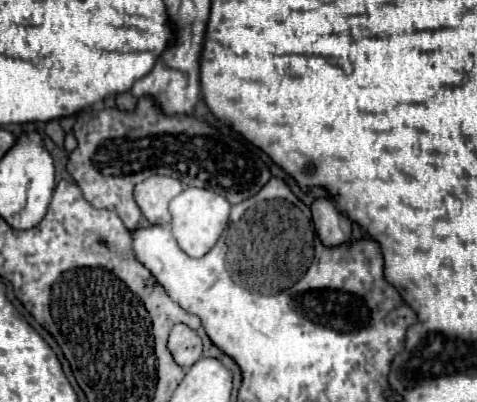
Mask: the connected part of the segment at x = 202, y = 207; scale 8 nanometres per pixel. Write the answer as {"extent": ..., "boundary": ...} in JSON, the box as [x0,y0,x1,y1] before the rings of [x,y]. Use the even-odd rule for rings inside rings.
{"extent":[170,187,232,257],"boundary":[[[188,187],[180,195],[176,195],[170,201],[170,213],[172,213],[170,229],[172,229],[172,235],[176,237],[180,249],[184,253],[188,253],[190,257],[206,255],[216,245],[218,237],[222,235],[224,227],[228,225],[230,207],[232,205],[226,201],[226,197],[222,197],[222,195],[218,195],[218,193],[210,191],[210,189]]]}

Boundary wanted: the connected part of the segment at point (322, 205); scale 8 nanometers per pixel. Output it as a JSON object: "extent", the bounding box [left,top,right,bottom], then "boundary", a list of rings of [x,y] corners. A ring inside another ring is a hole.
{"extent":[310,199,350,247],"boundary":[[[316,199],[310,209],[312,209],[312,221],[316,227],[316,233],[320,235],[324,245],[332,247],[348,241],[350,223],[348,219],[344,219],[344,215],[330,199]]]}

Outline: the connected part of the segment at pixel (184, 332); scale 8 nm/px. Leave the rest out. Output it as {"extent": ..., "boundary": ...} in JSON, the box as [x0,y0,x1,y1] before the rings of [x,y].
{"extent":[168,323,202,369],"boundary":[[[178,323],[170,331],[168,349],[170,349],[174,361],[178,365],[182,365],[184,369],[188,369],[190,365],[194,365],[194,361],[198,361],[202,357],[202,339],[198,337],[198,333],[194,329],[190,329],[184,323]]]}

